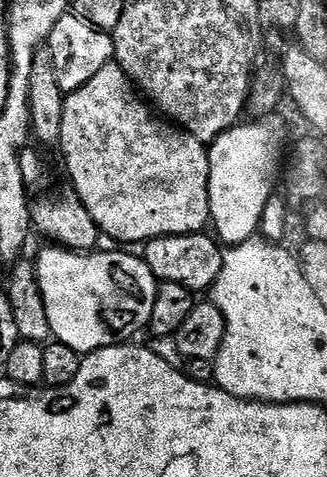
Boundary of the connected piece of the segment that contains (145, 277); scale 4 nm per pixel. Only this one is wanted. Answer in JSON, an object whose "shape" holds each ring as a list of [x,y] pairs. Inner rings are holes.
{"shape":[[[46,245],[36,258],[38,284],[44,297],[44,309],[48,313],[48,325],[51,336],[57,342],[68,345],[68,349],[77,351],[85,357],[105,347],[125,344],[137,331],[145,332],[150,326],[152,305],[156,305],[158,280],[145,258],[129,255],[129,250],[102,251],[95,249],[89,253],[68,251],[65,247]]]}

